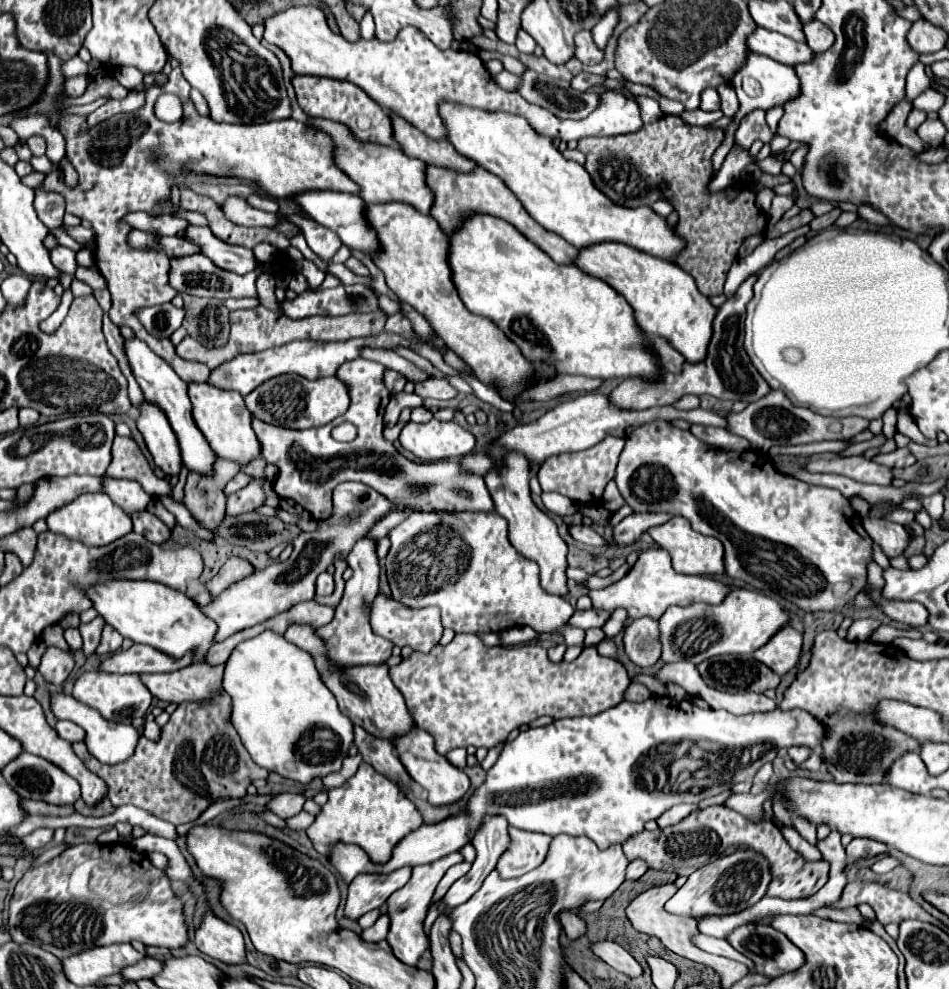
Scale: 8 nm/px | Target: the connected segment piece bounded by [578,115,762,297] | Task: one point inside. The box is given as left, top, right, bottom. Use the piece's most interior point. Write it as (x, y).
(671, 159)

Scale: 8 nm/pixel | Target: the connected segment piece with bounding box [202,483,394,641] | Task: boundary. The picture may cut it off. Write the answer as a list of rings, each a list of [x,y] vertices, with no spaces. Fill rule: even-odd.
[[[342,483],[334,489],[334,513],[330,519],[318,523],[316,533],[300,533],[294,539],[294,551],[288,561],[272,563],[264,569],[256,569],[252,575],[240,579],[232,587],[224,589],[218,597],[214,597],[206,607],[202,607],[204,615],[208,615],[212,621],[216,621],[216,641],[224,641],[236,631],[242,631],[246,627],[264,623],[296,603],[314,599],[314,583],[320,573],[326,571],[328,565],[334,563],[334,557],[340,555],[346,559],[352,545],[366,535],[366,531],[378,523],[382,515],[388,515],[392,511],[392,503],[374,491],[372,487],[364,483]]]

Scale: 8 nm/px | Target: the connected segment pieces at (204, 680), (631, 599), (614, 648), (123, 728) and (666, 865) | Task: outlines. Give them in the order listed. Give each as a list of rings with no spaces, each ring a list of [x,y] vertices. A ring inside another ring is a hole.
[[[192,663],[174,673],[148,673],[140,675],[140,681],[146,683],[148,691],[162,701],[182,703],[210,699],[220,693],[224,665],[210,667],[208,663]]]
[[[648,549],[644,553],[640,553],[636,565],[628,571],[626,577],[622,577],[620,581],[598,589],[598,591],[588,591],[588,597],[592,599],[592,605],[596,609],[604,609],[604,611],[614,611],[618,607],[624,607],[628,611],[630,619],[640,619],[640,617],[650,617],[650,619],[660,619],[664,615],[664,611],[672,605],[678,607],[688,607],[696,601],[702,603],[722,603],[724,597],[728,595],[730,587],[712,579],[712,577],[700,577],[700,575],[680,575],[672,569],[670,565],[670,555],[662,549]]]
[[[604,639],[596,645],[596,651],[598,655],[602,657],[610,657],[610,659],[618,659],[618,645],[612,641],[612,639]]]
[[[50,693],[50,709],[54,713],[56,719],[66,719],[66,721],[72,721],[76,725],[80,725],[84,731],[86,731],[86,737],[84,737],[84,743],[88,747],[88,751],[100,761],[100,763],[108,763],[108,765],[114,765],[114,763],[122,763],[126,761],[136,745],[138,745],[138,731],[132,727],[132,725],[124,725],[124,723],[114,723],[114,721],[106,721],[100,711],[76,701],[70,693]]]
[[[712,805],[698,813],[692,813],[678,825],[656,829],[656,831],[640,831],[632,835],[632,839],[624,841],[624,853],[632,861],[636,857],[644,859],[650,869],[666,869],[676,871],[678,875],[690,875],[692,871],[708,865],[714,857],[722,857],[726,853],[734,853],[738,847],[752,847],[760,851],[772,869],[772,883],[768,887],[770,897],[780,899],[806,899],[812,897],[818,889],[824,887],[828,881],[828,863],[820,861],[806,861],[798,851],[794,851],[788,841],[784,839],[782,831],[774,823],[754,823],[744,815],[724,807]]]

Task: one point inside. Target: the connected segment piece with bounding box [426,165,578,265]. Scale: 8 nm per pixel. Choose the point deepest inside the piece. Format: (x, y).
(477, 190)

